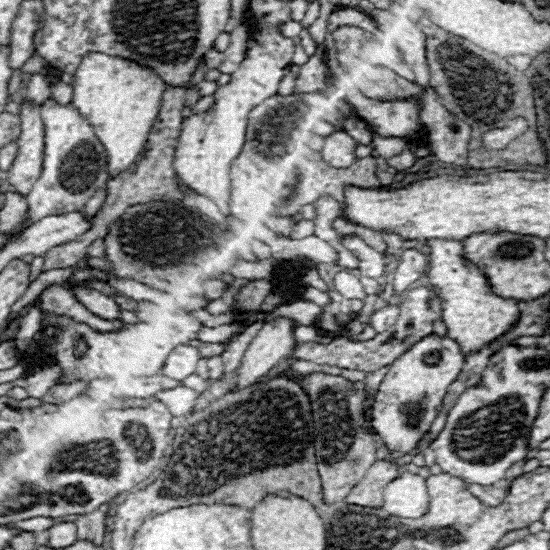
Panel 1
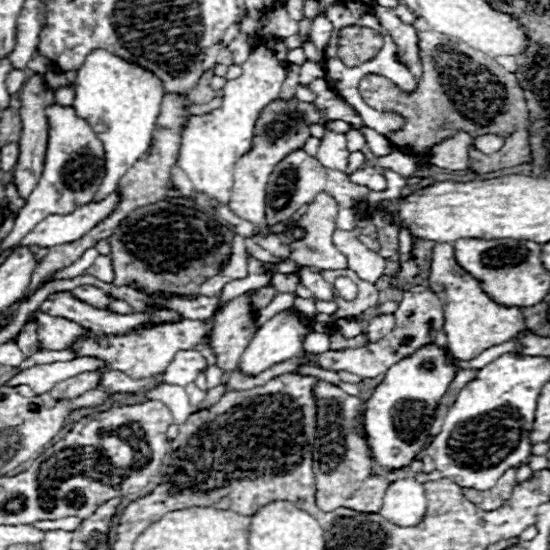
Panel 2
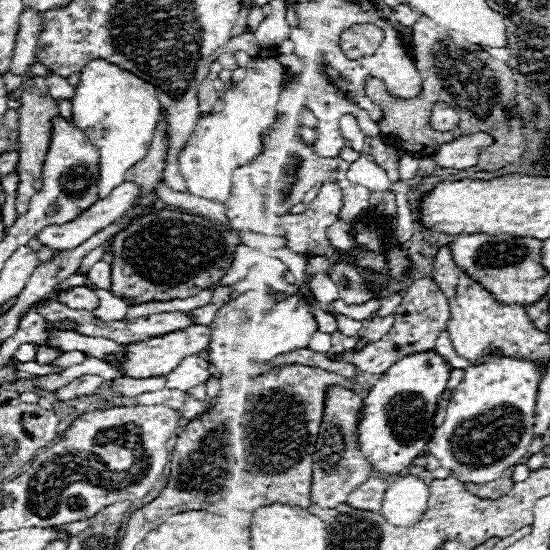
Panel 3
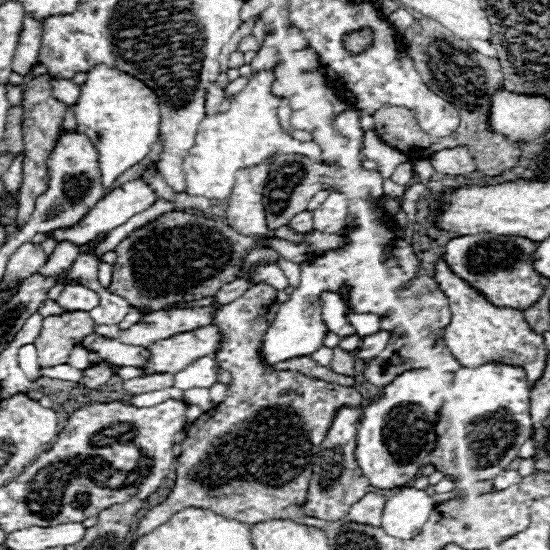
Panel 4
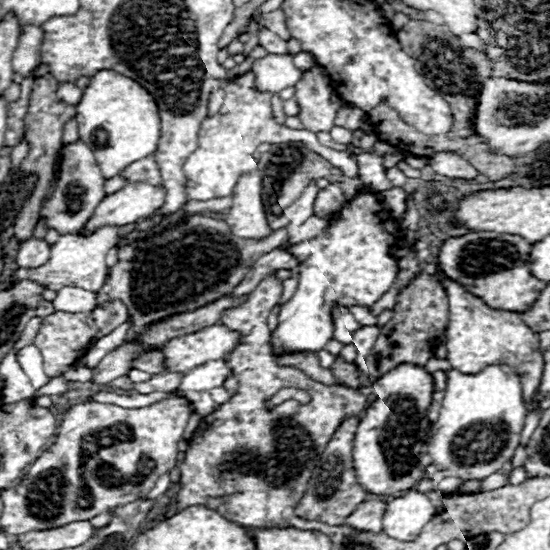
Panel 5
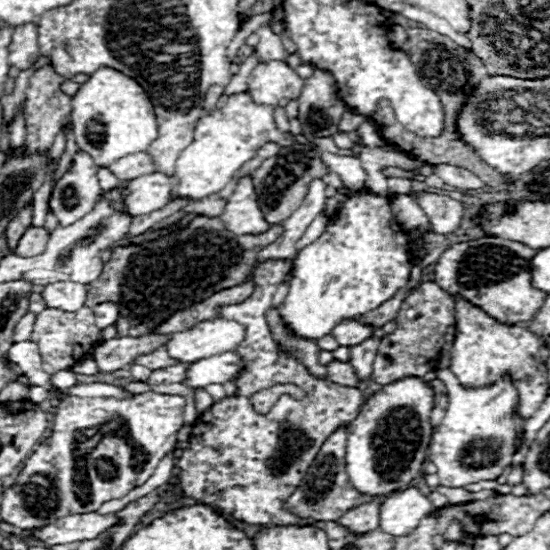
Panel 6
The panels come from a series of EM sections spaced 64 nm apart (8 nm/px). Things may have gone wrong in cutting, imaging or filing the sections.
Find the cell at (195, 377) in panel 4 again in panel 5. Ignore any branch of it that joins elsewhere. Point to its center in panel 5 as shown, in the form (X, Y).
(214, 374)

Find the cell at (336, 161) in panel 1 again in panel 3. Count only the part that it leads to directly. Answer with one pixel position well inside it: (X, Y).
(328, 103)

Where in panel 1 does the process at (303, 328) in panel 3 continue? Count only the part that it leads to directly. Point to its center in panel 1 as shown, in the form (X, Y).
(275, 342)

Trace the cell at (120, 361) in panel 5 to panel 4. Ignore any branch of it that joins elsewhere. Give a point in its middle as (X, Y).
(95, 376)

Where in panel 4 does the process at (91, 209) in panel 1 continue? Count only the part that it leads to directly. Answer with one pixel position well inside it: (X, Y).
(121, 116)

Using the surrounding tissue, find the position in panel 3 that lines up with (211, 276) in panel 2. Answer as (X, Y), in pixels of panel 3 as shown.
(210, 281)

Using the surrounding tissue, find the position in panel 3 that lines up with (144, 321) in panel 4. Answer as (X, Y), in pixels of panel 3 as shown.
(141, 321)

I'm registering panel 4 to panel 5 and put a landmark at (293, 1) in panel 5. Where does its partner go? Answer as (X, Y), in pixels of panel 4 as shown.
(295, 2)

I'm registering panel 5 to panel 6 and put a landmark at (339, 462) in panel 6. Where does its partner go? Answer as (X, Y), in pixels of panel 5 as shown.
(343, 468)

